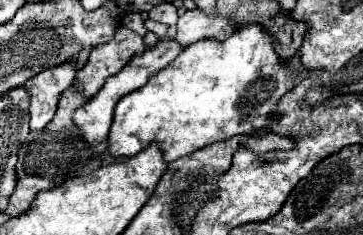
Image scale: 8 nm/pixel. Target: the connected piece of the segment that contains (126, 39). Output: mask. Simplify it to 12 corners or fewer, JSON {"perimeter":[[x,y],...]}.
{"perimeter":[[121,26],[91,50],[73,86],[93,98],[141,52],[143,38]]}

